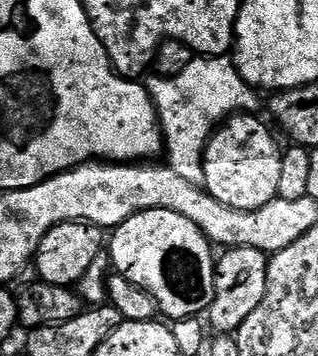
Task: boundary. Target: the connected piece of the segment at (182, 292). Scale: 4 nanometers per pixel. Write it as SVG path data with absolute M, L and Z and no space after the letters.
M154 209L133 215L125 219L113 230L109 237L109 253L114 272L125 275L129 283L145 290L155 300L158 312L172 322L180 321L186 317L199 317L206 314L211 307L211 300L215 294L215 263L216 254L207 237L193 222L185 219L185 215L177 215L177 211Z

